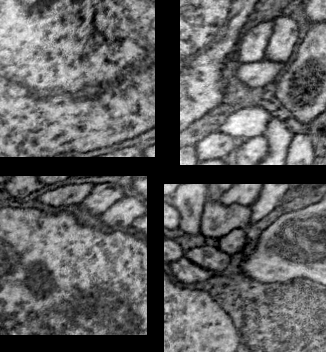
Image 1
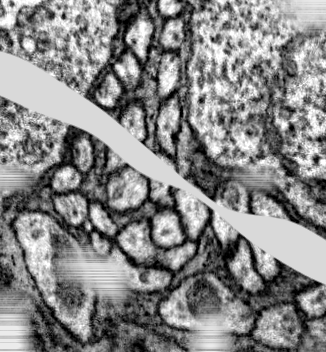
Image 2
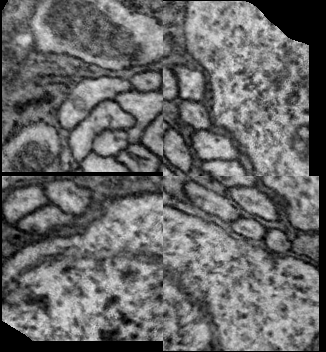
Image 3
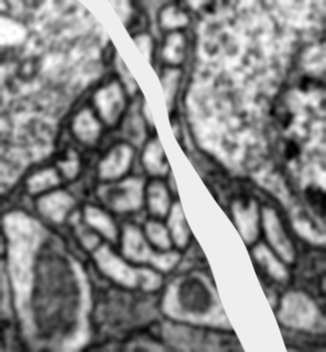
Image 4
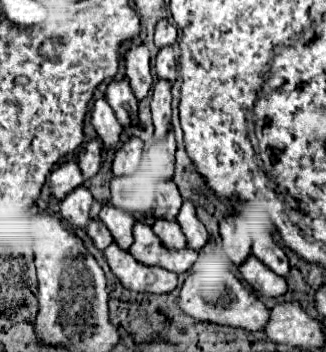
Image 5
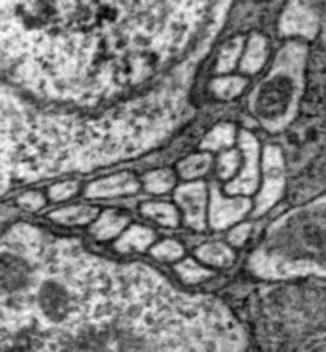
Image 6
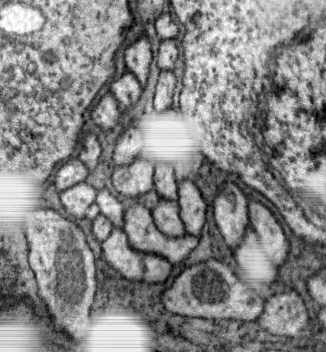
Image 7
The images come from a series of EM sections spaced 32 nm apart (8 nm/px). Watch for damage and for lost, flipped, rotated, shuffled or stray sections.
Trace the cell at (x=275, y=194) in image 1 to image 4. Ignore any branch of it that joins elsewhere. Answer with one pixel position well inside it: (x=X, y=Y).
(x=130, y=277)

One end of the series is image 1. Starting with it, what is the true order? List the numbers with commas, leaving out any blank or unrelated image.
1, 6, 3, 5, 4, 7, 2

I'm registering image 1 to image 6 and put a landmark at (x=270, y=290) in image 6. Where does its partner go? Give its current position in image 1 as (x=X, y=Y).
(x=261, y=291)

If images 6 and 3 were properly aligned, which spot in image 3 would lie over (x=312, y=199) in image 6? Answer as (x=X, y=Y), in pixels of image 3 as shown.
(x=62, y=56)

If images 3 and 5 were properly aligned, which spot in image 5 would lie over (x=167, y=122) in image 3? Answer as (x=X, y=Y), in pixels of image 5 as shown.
(x=109, y=184)

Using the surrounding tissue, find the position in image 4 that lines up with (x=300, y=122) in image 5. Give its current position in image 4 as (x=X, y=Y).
(x=320, y=118)

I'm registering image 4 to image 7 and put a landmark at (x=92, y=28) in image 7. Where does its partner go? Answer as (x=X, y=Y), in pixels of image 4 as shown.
(x=77, y=29)

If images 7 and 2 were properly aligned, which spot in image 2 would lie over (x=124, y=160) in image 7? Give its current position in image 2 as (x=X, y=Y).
(x=117, y=175)

